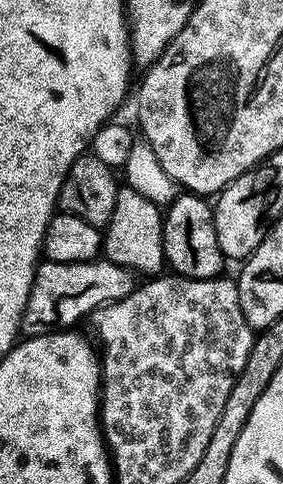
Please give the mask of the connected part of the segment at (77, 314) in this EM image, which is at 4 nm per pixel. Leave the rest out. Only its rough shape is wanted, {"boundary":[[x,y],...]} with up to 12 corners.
{"boundary":[[101,258],[37,267],[26,339],[77,326],[129,296],[132,273]]}

